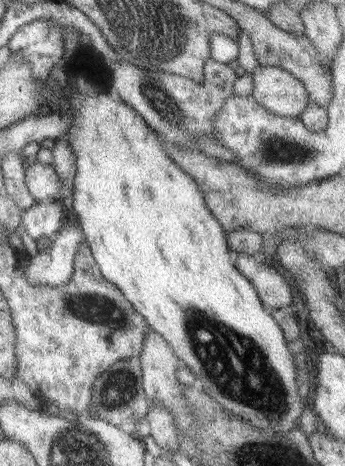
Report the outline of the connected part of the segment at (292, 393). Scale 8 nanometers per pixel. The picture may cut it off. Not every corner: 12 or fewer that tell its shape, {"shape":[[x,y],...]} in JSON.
{"shape":[[73,80],[67,202],[100,272],[215,403],[307,408],[199,184]]}

